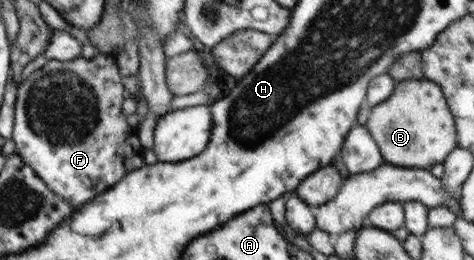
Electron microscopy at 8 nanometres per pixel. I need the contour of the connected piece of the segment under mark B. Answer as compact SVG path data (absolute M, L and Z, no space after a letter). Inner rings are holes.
M425 77L398 82L393 95L390 95L383 103L371 107L369 119L364 127L369 130L380 147L383 159L399 167L429 170L437 163L443 164L444 159L458 145L458 130L449 109L446 95L442 92L442 87L438 83Z

